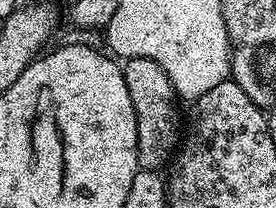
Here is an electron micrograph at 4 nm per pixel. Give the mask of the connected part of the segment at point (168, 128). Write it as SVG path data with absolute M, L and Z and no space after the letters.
M129 58L123 63L121 72L134 106L138 130L137 167L146 172L161 171L162 166L173 159L182 138L182 112L180 116L177 94L164 70L154 60Z

